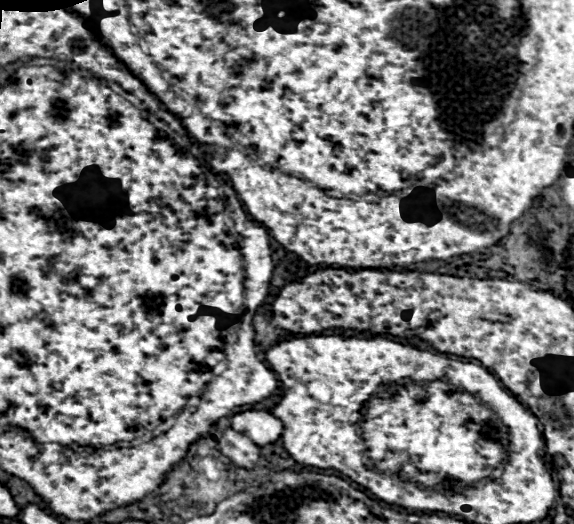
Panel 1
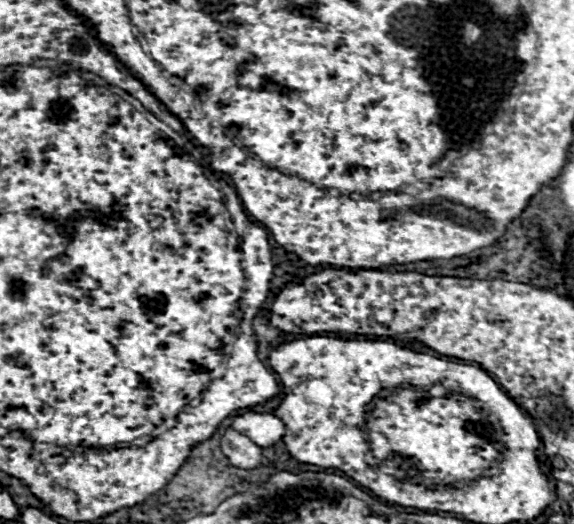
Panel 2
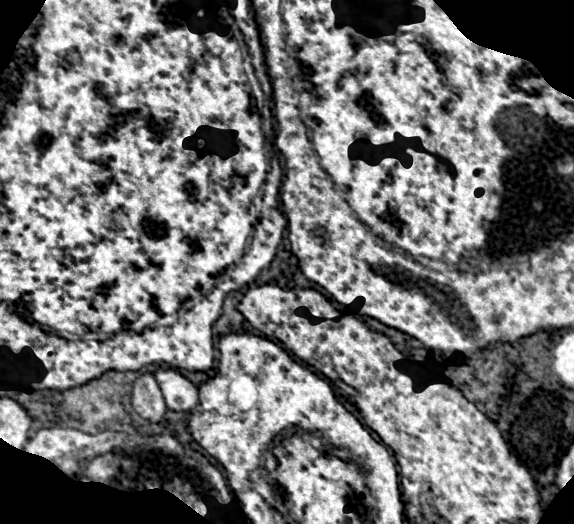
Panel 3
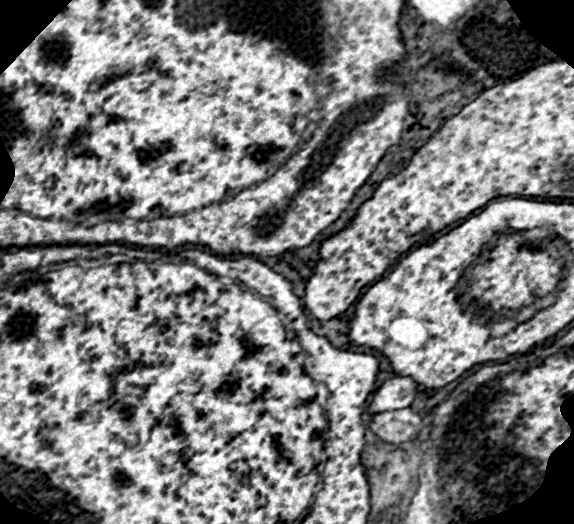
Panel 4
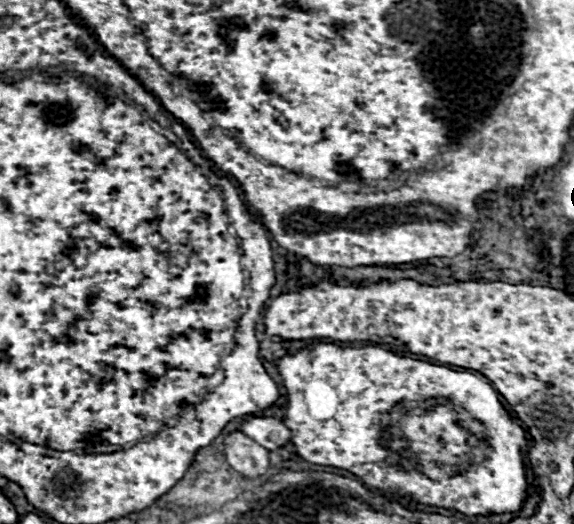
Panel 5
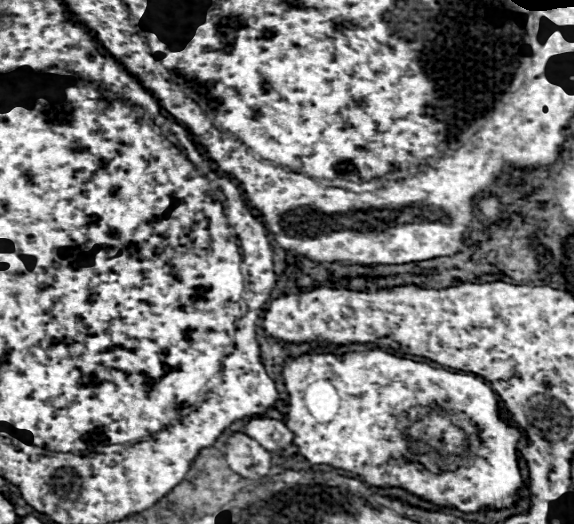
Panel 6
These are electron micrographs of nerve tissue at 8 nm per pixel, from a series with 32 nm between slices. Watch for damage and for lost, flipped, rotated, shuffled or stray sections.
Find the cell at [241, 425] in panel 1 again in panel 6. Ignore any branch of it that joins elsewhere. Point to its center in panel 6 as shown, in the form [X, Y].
[274, 434]

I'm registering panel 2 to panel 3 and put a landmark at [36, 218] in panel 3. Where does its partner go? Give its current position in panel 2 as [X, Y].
[51, 359]

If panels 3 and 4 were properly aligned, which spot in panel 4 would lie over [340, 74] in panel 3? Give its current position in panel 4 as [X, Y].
[113, 173]

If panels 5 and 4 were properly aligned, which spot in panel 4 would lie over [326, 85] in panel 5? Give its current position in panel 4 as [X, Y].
[185, 112]

